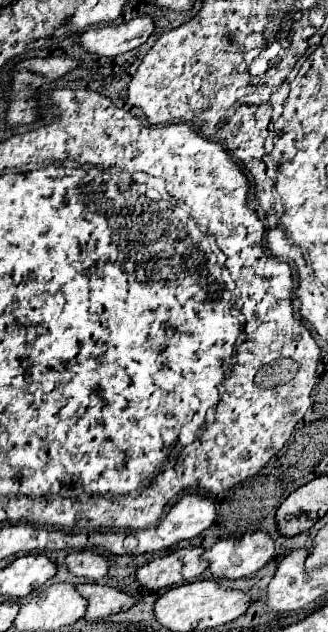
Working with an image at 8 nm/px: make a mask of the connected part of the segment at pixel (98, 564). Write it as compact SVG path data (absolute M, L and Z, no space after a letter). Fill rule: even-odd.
M83 550L83 552L71 552L65 558L65 566L71 574L87 578L89 582L97 582L107 574L109 562L91 550Z

